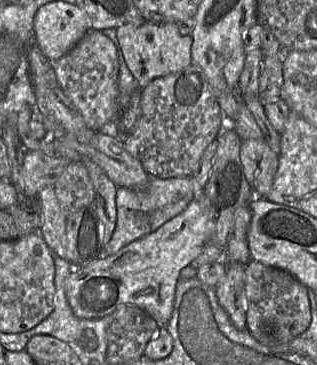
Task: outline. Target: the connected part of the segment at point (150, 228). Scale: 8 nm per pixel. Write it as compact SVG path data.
M149 177L145 188L133 190L118 187L116 195L117 220L110 240L102 248L101 253L116 253L131 242L148 235L167 221L171 220L190 204L187 196L192 182L174 182L175 178L162 179Z

